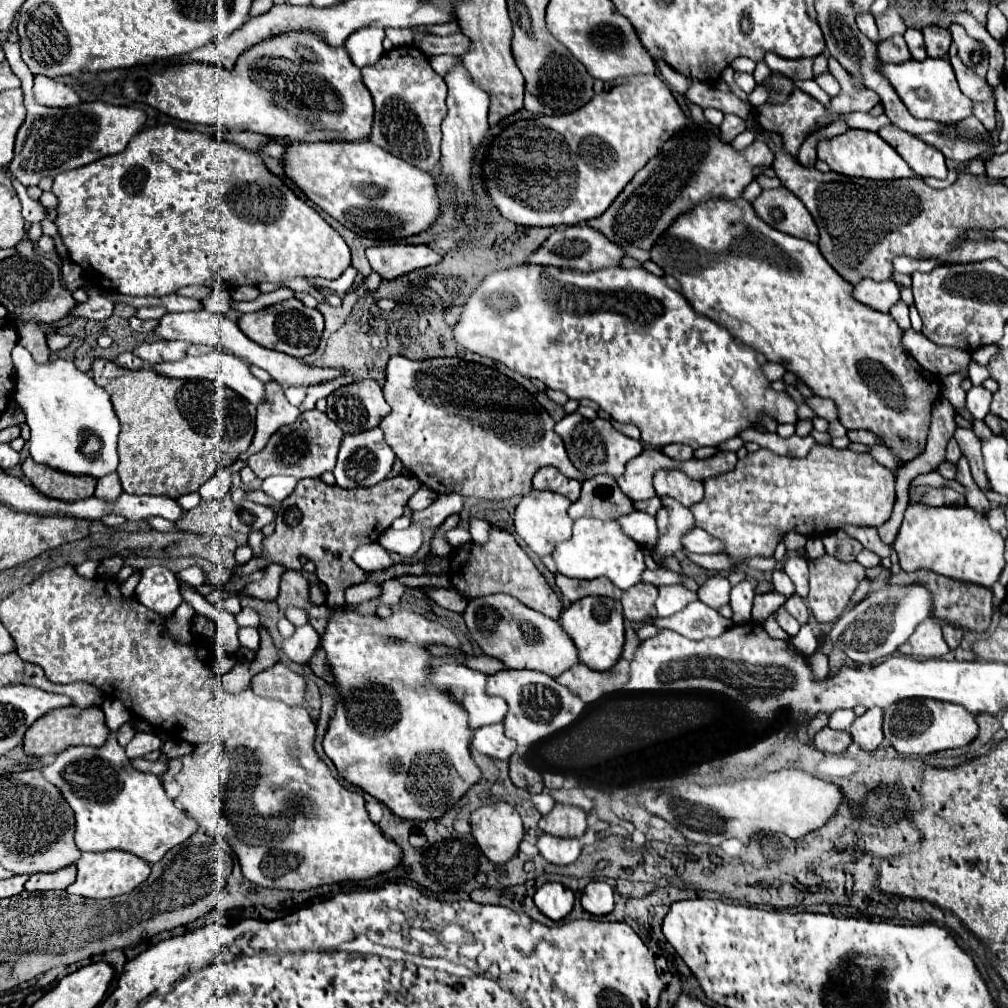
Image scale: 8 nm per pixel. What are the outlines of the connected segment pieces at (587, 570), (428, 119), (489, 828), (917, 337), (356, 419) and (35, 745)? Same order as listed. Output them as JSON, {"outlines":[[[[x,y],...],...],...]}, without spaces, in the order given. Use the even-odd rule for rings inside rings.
{"outlines":[[[[578,518],[574,522],[574,534],[570,540],[556,544],[552,558],[560,574],[578,580],[592,580],[598,576],[606,576],[618,588],[626,590],[638,582],[642,582],[642,574],[646,570],[644,552],[638,542],[628,538],[616,520],[596,520],[596,518]]],[[[416,46],[392,48],[384,52],[376,64],[364,66],[362,78],[376,108],[370,140],[420,170],[434,170],[440,162],[440,124],[446,116],[446,82],[432,70],[428,58]]],[[[508,802],[486,804],[470,816],[472,836],[490,862],[506,864],[524,836],[522,818]]],[[[908,328],[902,334],[902,346],[932,374],[936,376],[948,376],[952,372],[960,372],[968,368],[970,354],[954,348],[954,346],[938,346],[932,340],[928,340],[924,334],[914,332]]],[[[358,380],[334,390],[328,398],[326,416],[344,432],[360,432],[376,428],[390,412],[380,386],[374,380]]],[[[64,706],[60,710],[52,710],[40,718],[40,722],[32,724],[28,728],[28,734],[24,736],[24,752],[28,756],[44,756],[44,754],[58,754],[60,750],[66,750],[66,746],[104,746],[110,736],[110,728],[106,726],[104,712],[98,706]]]]}

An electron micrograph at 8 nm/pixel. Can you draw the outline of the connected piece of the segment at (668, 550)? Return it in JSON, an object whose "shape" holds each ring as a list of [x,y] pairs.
{"shape":[[[664,497],[661,498],[661,502],[664,502],[664,508],[660,510],[660,514],[656,514],[656,522],[660,530],[656,550],[658,554],[668,556],[682,550],[682,536],[690,532],[696,524],[692,512],[680,506],[673,498]]]}

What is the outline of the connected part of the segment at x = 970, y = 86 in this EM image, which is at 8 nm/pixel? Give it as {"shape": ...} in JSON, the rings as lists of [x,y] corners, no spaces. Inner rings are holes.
{"shape":[[[950,56],[950,64],[952,64],[954,72],[956,72],[960,90],[962,90],[970,100],[988,100],[988,98],[990,98],[988,82],[976,78],[976,74],[972,74],[972,70],[968,70],[958,56]]]}

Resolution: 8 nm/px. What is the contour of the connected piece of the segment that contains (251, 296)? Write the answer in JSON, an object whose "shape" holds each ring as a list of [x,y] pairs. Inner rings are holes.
{"shape":[[[240,286],[232,294],[232,299],[236,302],[250,301],[256,299],[260,295],[260,290],[257,287],[252,286]]]}

